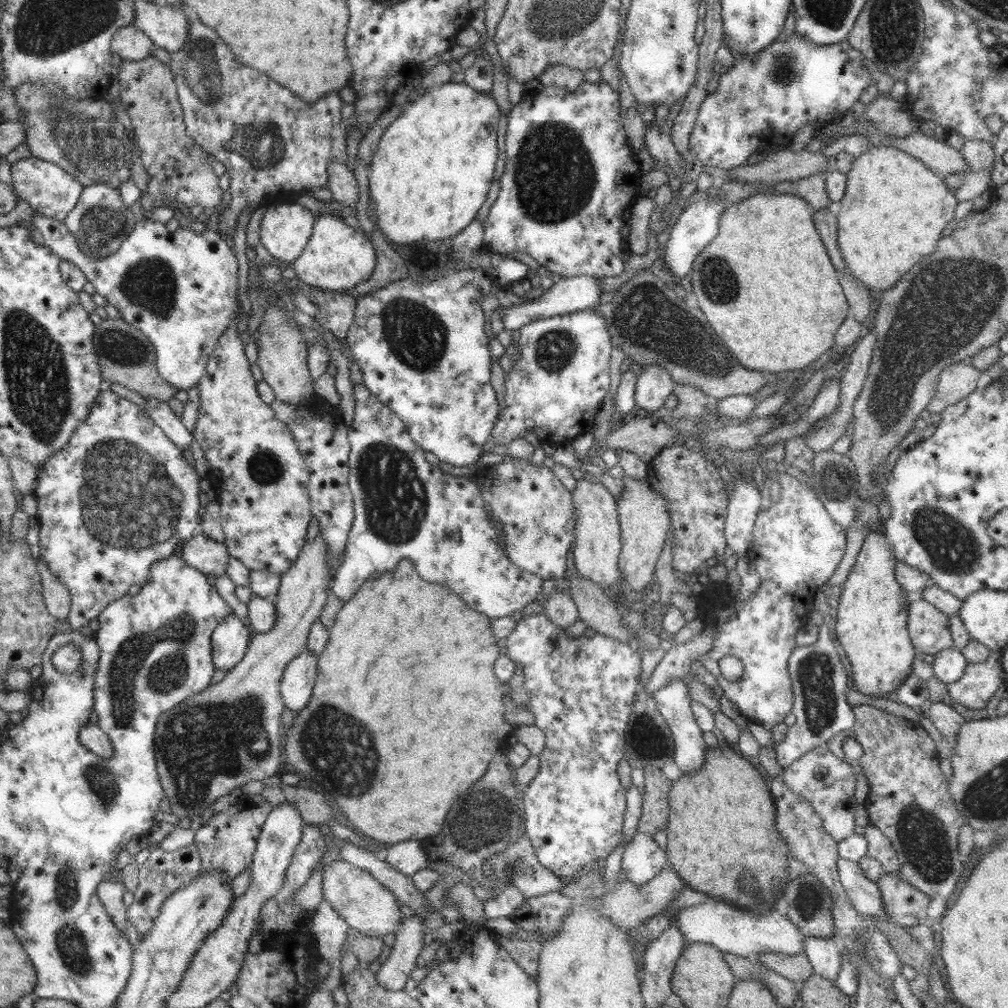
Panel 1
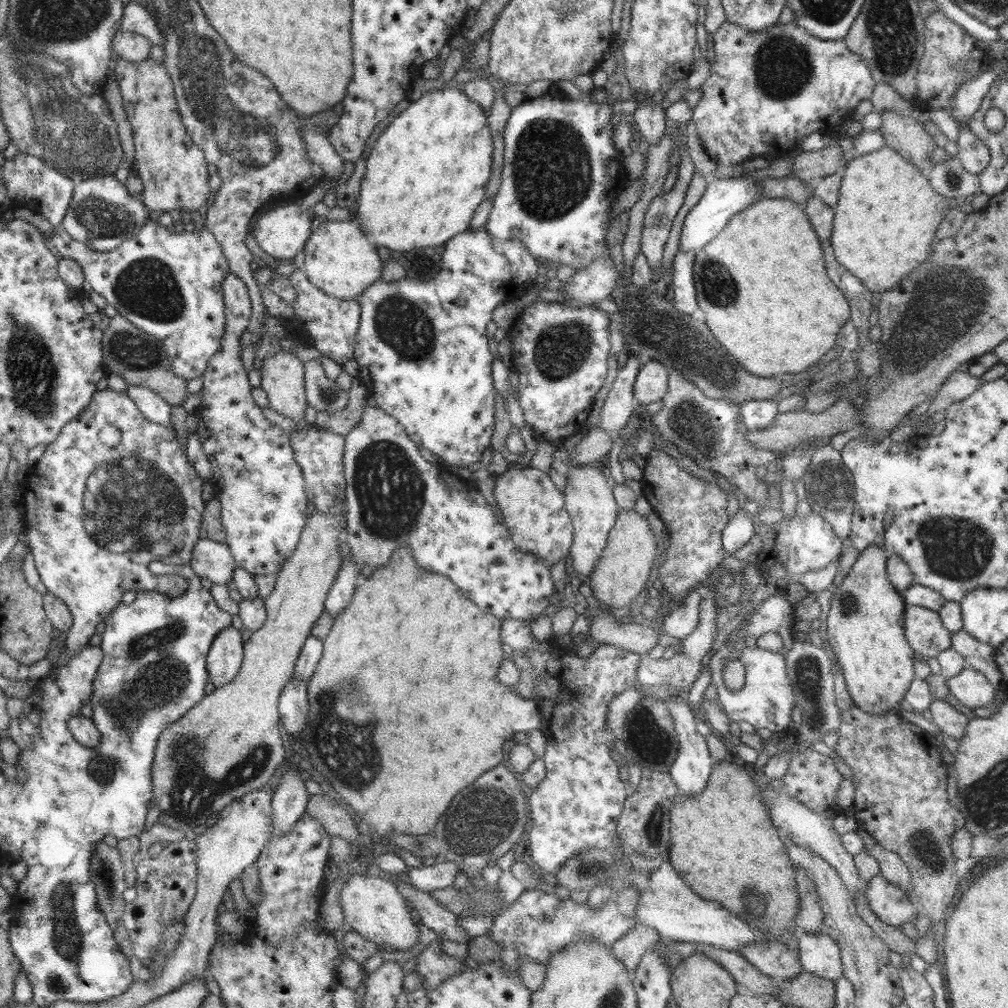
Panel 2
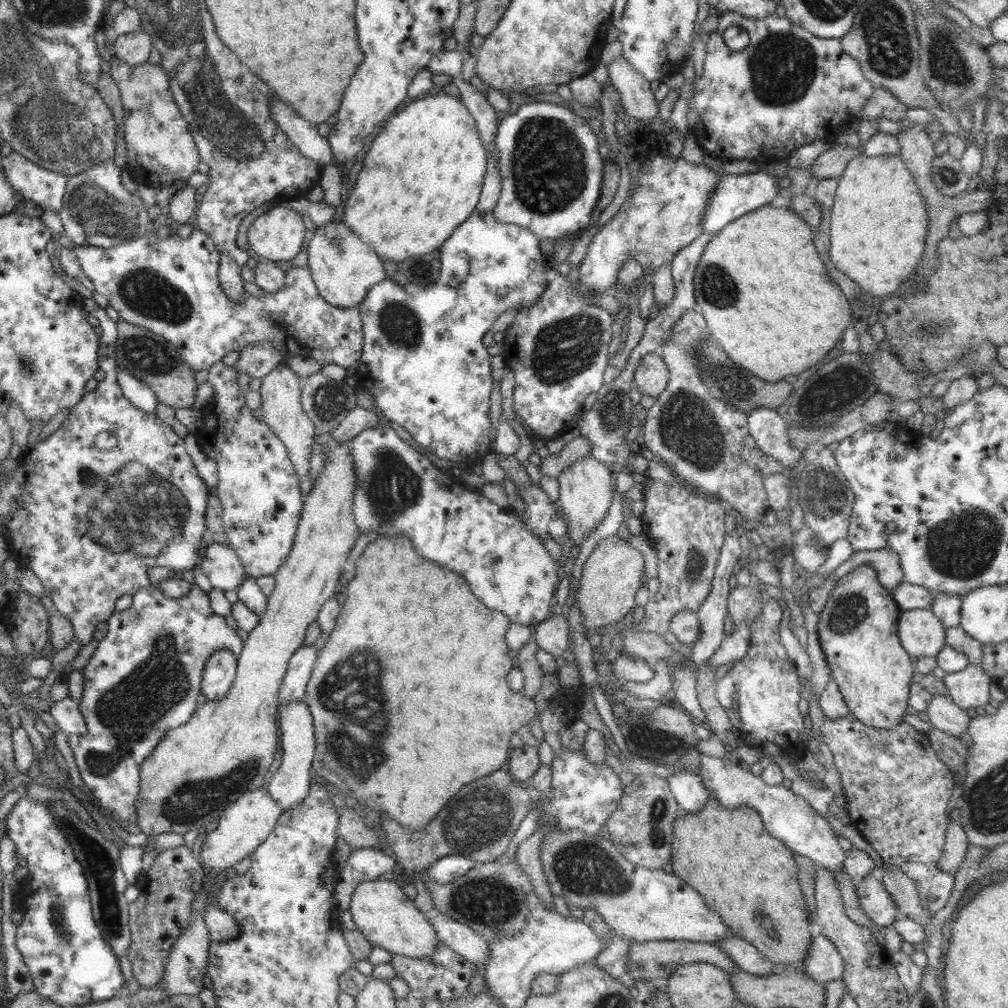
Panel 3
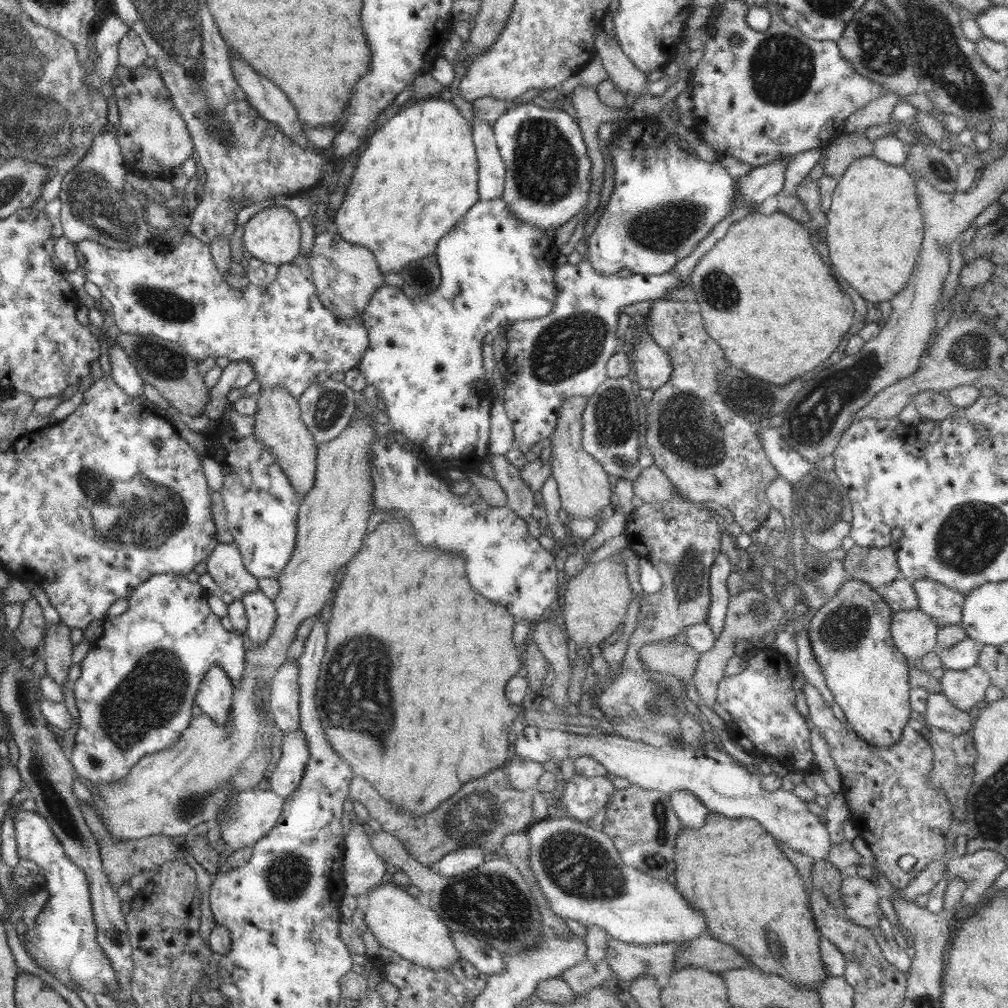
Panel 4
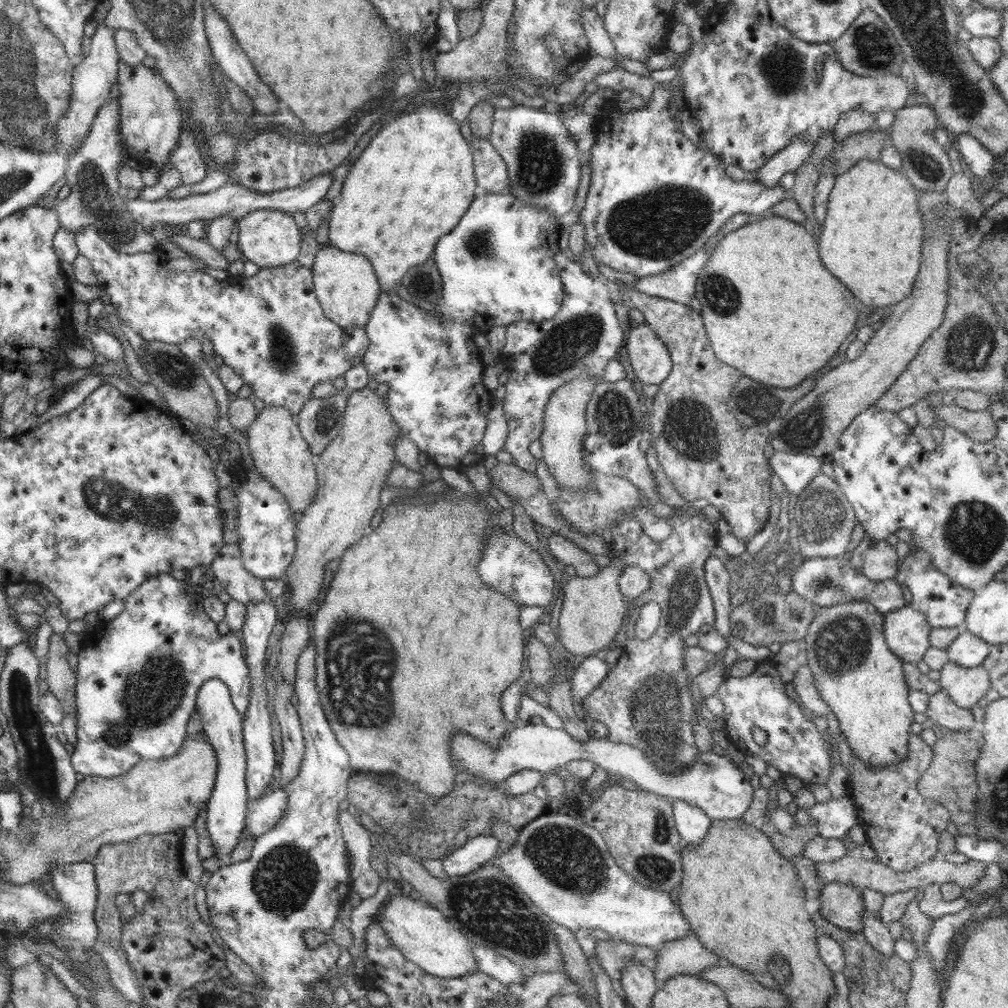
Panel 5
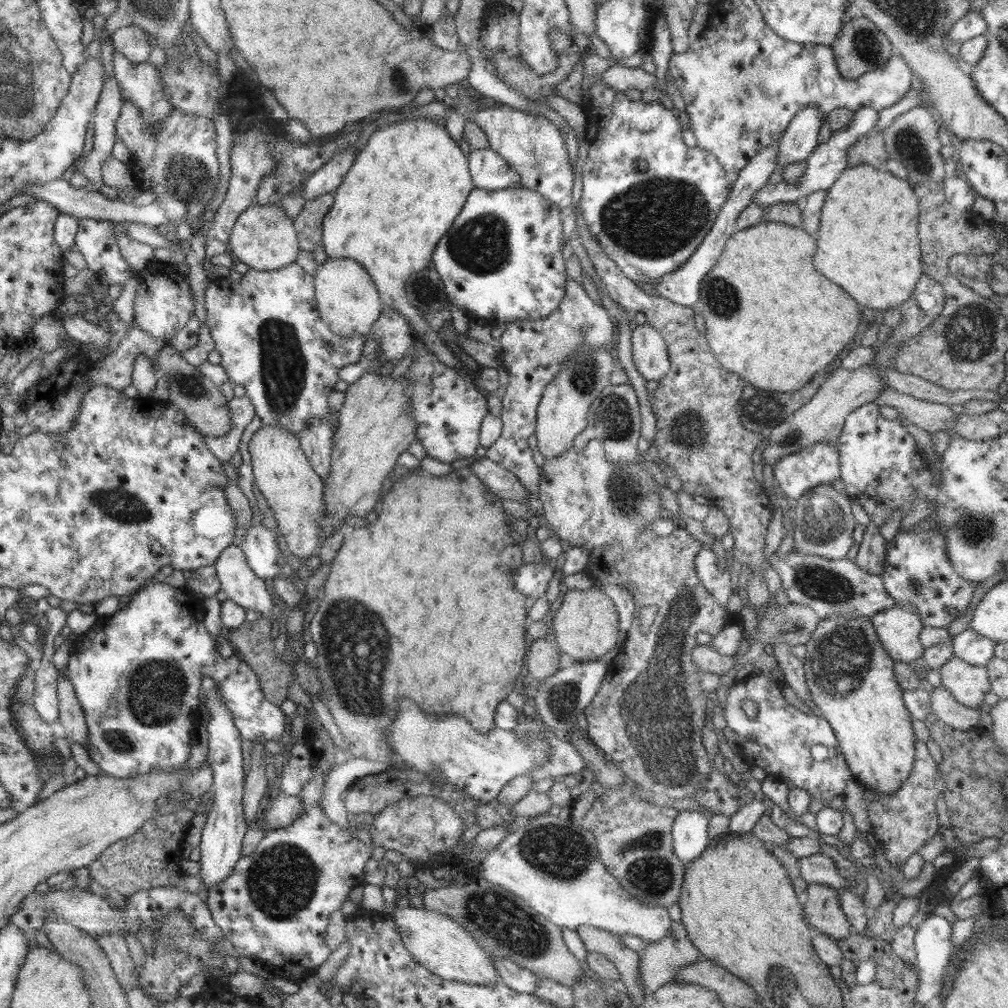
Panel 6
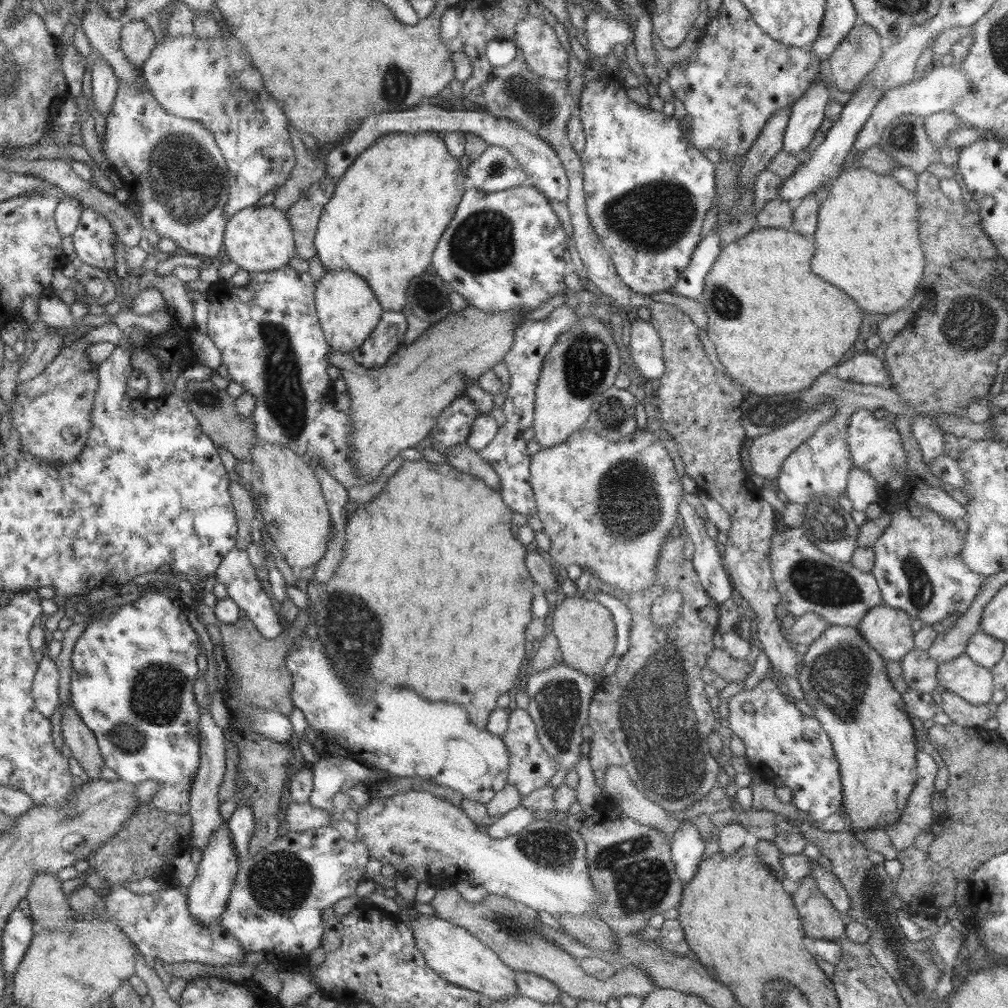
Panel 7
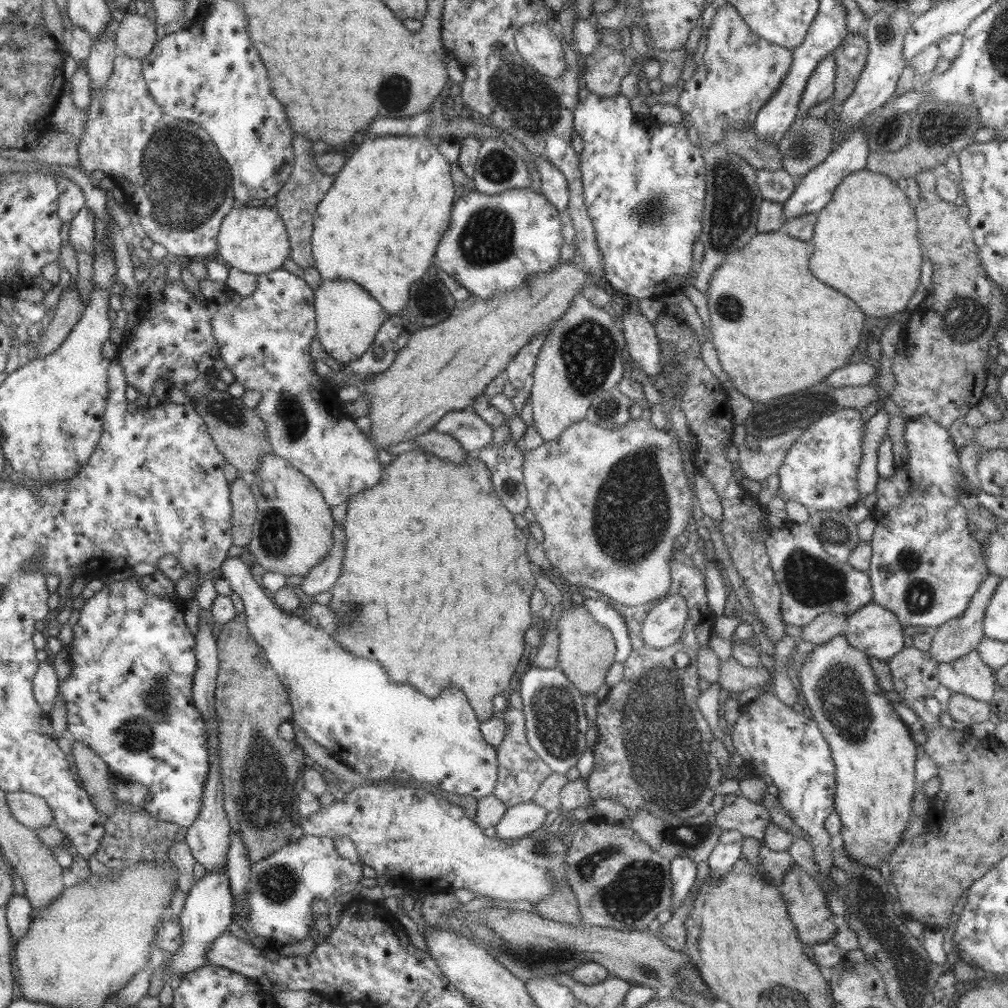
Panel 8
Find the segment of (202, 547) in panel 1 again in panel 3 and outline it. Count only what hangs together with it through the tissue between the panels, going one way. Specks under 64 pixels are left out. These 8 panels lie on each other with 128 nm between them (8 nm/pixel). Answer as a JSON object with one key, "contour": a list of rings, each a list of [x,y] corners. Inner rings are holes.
{"contour":[[[210,541],[197,566],[220,591],[236,591],[246,579],[241,560],[229,545]]]}

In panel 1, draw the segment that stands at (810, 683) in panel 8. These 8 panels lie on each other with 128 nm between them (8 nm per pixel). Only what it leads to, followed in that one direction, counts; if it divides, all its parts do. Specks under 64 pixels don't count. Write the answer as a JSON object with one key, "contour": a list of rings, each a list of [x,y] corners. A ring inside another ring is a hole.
{"contour":[[[881,527],[869,531],[864,539],[856,562],[850,569],[847,580],[839,598],[838,620],[836,620],[836,638],[846,653],[851,664],[852,686],[867,696],[893,697],[895,690],[912,673],[916,651],[907,631],[908,610],[911,597],[896,581],[894,553]]]}

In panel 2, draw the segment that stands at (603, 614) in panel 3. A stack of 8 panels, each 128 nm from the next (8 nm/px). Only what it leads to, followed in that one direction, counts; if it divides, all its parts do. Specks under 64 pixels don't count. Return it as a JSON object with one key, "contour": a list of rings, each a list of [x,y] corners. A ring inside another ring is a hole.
{"contour":[[[620,509],[619,516],[609,532],[609,542],[600,555],[590,576],[590,587],[594,598],[602,608],[624,608],[638,594],[642,594],[644,584],[650,580],[650,572],[656,558],[656,537],[650,531],[646,516],[642,517],[632,509]]]}

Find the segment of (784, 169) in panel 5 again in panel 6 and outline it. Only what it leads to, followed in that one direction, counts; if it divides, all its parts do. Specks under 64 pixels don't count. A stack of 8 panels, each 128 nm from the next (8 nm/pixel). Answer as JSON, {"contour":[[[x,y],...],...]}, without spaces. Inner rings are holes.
{"contour":[[[804,108],[802,112],[798,112],[779,140],[777,168],[808,160],[812,151],[818,147],[818,135],[822,125],[822,112],[818,112],[818,108]]]}

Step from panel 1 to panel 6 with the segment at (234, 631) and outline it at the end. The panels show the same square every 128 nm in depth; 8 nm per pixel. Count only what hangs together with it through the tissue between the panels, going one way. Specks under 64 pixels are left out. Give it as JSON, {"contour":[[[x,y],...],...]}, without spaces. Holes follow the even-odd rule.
{"contour":[[[202,676],[200,690],[202,698],[208,699],[207,712],[210,715],[209,721],[204,721],[204,725],[209,732],[209,751],[207,763],[213,770],[213,788],[210,797],[213,805],[208,814],[206,825],[202,830],[201,843],[199,845],[202,859],[200,862],[201,872],[199,876],[204,882],[203,896],[208,890],[212,890],[217,884],[226,880],[227,876],[236,867],[236,863],[241,858],[243,838],[248,830],[247,821],[243,811],[244,794],[244,764],[242,763],[242,738],[238,731],[234,717],[230,713],[230,708],[225,705],[216,693],[215,680],[210,676]]]}

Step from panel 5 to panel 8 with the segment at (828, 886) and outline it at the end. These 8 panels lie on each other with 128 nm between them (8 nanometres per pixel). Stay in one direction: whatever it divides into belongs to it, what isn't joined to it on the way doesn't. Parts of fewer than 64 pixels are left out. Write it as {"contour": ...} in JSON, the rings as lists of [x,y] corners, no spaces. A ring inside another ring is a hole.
{"contour":[[[797,865],[792,866],[788,870],[787,875],[784,875],[777,889],[787,903],[790,920],[794,923],[795,929],[797,930],[797,937],[803,944],[831,942],[837,931],[836,925],[834,924],[836,916],[829,909],[827,895],[819,887],[815,878],[812,878]]]}

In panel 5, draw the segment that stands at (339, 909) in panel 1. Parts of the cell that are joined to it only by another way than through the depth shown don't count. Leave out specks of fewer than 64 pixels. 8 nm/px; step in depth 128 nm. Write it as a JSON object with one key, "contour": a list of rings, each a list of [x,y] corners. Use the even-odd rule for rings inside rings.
{"contour":[[[404,895],[391,896],[390,900],[384,900],[381,905],[386,907],[374,919],[382,925],[394,946],[423,971],[440,978],[458,978],[479,970],[471,942],[438,909],[433,909],[423,900],[414,900]]]}

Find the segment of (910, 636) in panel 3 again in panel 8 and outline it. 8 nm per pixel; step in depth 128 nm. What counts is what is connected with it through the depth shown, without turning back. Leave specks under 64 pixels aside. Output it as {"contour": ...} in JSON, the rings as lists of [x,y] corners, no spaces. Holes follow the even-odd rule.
{"contour":[[[869,603],[862,606],[858,612],[848,616],[847,622],[848,628],[846,628],[843,636],[848,641],[848,645],[866,653],[869,657],[888,662],[909,645],[909,640],[904,638],[904,626],[898,621],[898,617],[889,609],[883,608],[878,604]]]}

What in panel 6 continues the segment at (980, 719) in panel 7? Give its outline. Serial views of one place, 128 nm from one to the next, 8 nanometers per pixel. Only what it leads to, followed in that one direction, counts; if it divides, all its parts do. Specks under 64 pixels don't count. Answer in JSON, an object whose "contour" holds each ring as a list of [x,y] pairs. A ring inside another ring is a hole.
{"contour":[[[942,685],[929,690],[931,712],[934,712],[933,714],[938,718],[937,721],[960,731],[968,731],[978,726],[980,720],[978,708],[968,708],[960,704]]]}

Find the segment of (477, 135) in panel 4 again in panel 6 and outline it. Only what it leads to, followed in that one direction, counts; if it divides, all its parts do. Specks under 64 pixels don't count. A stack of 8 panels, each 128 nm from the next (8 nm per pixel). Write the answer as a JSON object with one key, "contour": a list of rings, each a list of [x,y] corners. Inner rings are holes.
{"contour":[[[490,147],[468,153],[470,175],[476,188],[502,190],[518,186],[520,177]]]}

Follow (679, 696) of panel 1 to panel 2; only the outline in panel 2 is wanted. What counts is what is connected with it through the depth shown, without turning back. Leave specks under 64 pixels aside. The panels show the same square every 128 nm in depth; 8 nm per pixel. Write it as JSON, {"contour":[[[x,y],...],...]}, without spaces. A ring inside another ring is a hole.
{"contour":[[[676,697],[665,699],[664,702],[670,711],[670,716],[672,716],[674,732],[678,736],[679,742],[679,751],[668,773],[674,784],[678,787],[678,793],[687,794],[688,796],[698,796],[702,792],[702,789],[706,788],[709,776],[716,765],[716,760],[709,753],[706,739],[698,733],[692,709],[682,699],[676,699]]]}

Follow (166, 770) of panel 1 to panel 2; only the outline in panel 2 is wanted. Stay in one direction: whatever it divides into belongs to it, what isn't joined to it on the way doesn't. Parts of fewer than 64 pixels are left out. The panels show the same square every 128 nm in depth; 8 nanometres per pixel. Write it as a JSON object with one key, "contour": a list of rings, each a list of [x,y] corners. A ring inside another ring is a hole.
{"contour":[[[338,503],[328,512],[314,509],[310,517],[307,517],[295,551],[277,573],[274,590],[264,599],[266,624],[250,634],[244,646],[243,662],[238,674],[228,684],[216,686],[211,694],[202,697],[180,720],[166,725],[166,729],[160,733],[151,768],[152,805],[161,810],[157,818],[158,824],[185,832],[205,825],[212,814],[219,814],[233,800],[262,789],[278,764],[284,760],[286,752],[280,736],[279,696],[287,682],[293,678],[296,660],[311,634],[314,622],[325,612],[328,592],[343,563],[339,550],[346,533],[346,513],[345,506]]]}

